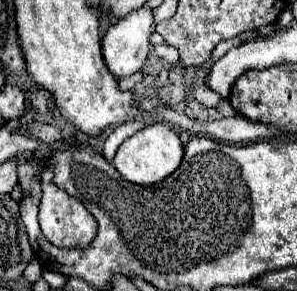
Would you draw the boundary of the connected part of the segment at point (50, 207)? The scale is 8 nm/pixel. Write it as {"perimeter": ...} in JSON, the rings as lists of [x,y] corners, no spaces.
{"perimeter":[[[41,182],[41,202],[39,202],[39,224],[43,236],[63,248],[89,248],[97,234],[97,220],[87,212],[87,208],[61,188],[55,182]]]}

